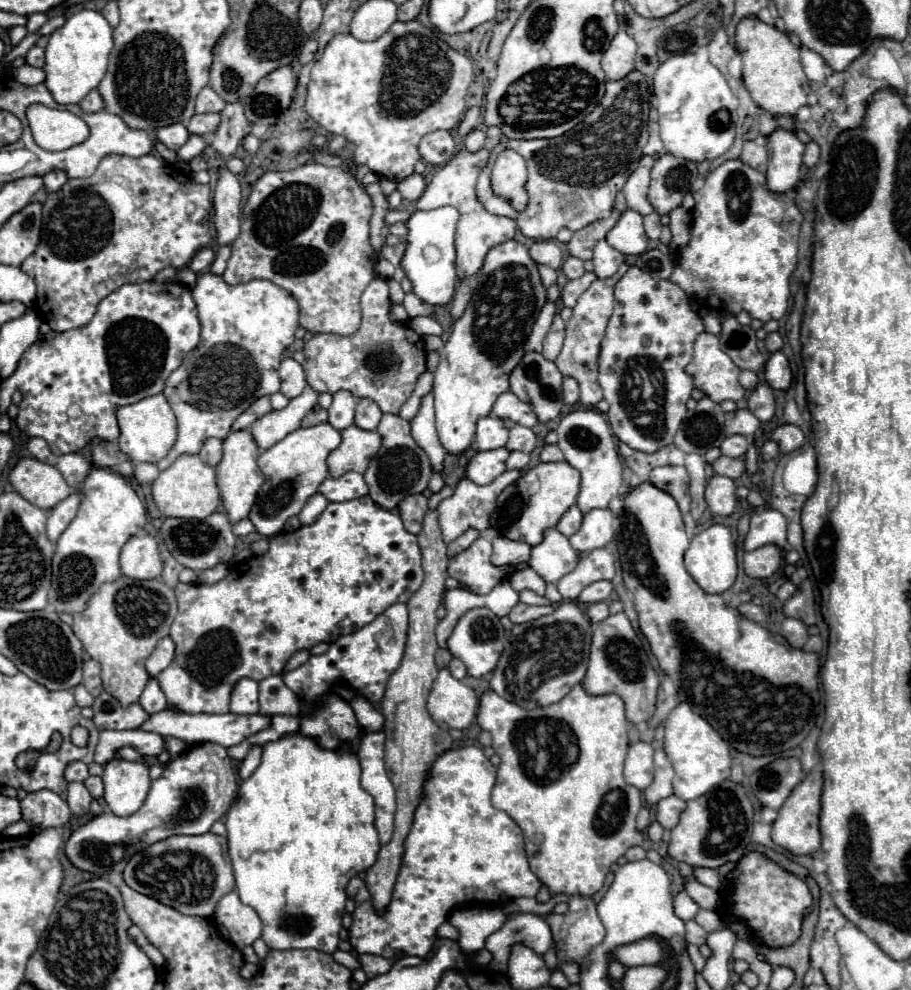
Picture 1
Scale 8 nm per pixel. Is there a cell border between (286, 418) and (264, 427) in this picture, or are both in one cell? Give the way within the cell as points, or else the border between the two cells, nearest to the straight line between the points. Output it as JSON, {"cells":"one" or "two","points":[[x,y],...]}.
{"cells":"one","points":[[274,420]]}

